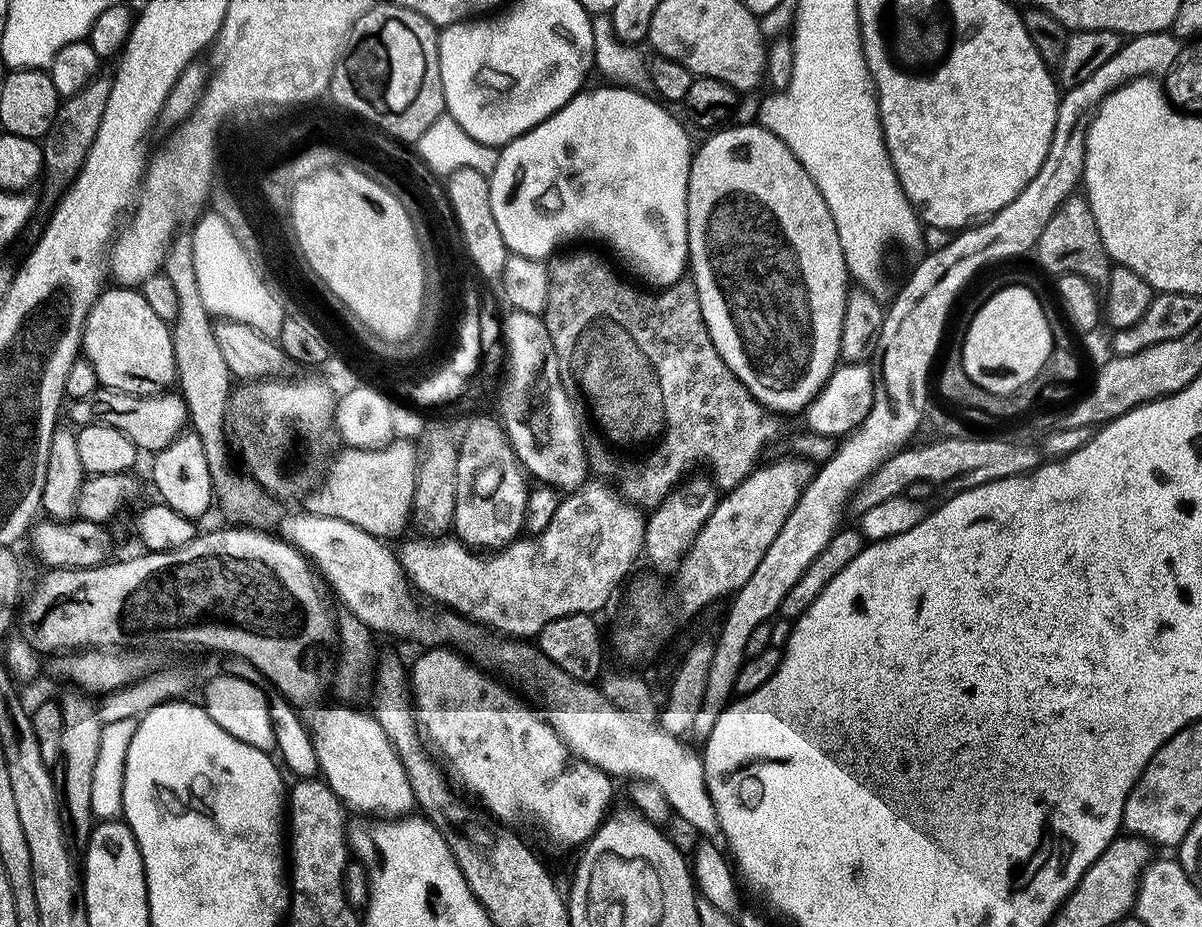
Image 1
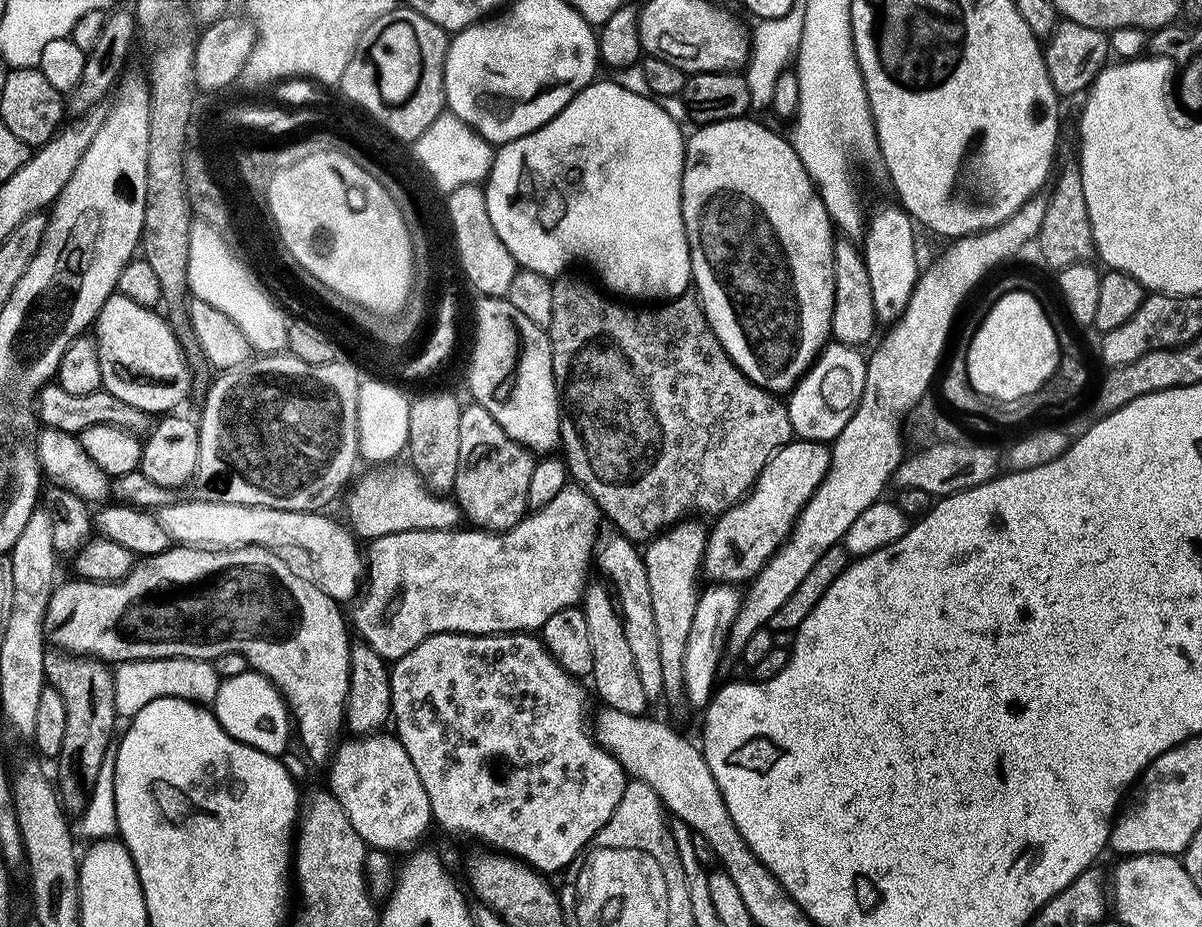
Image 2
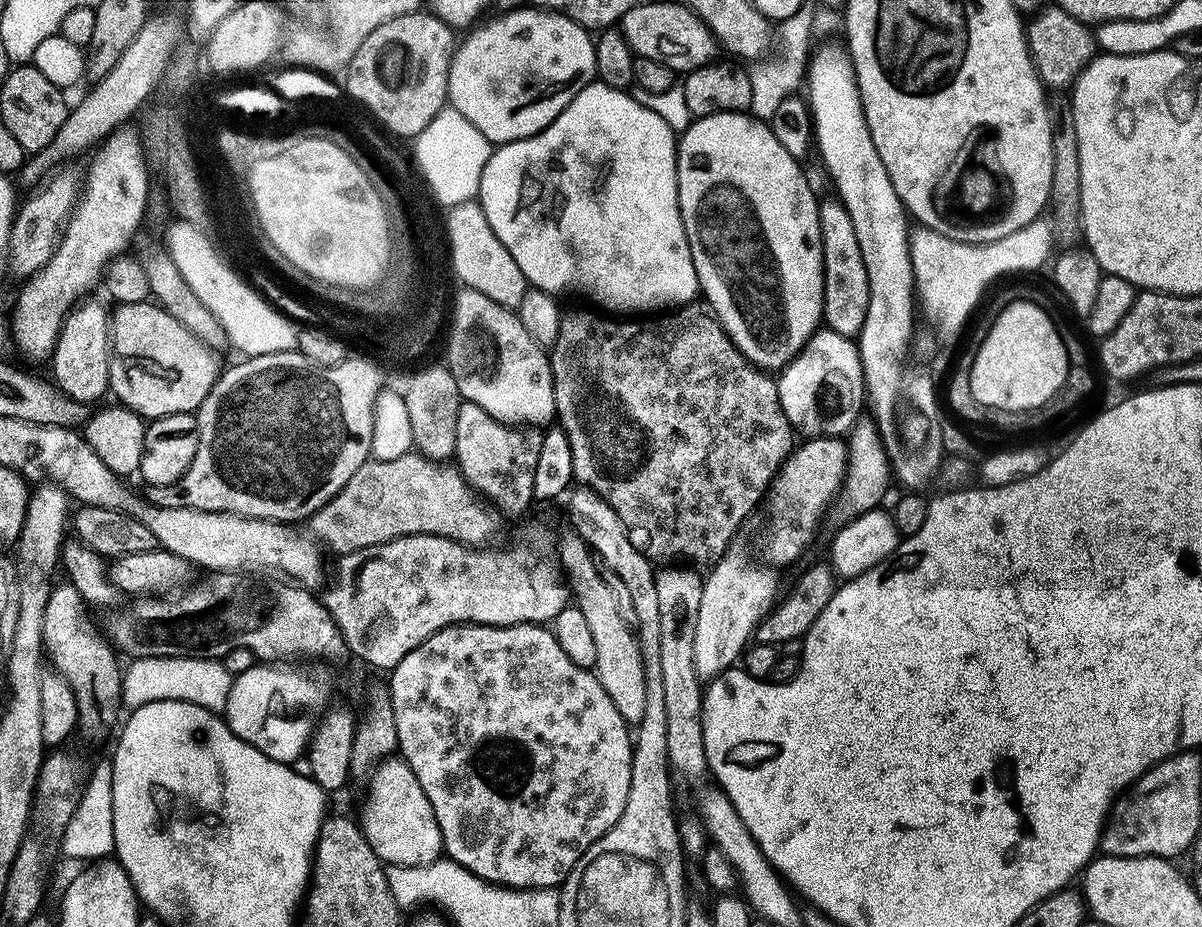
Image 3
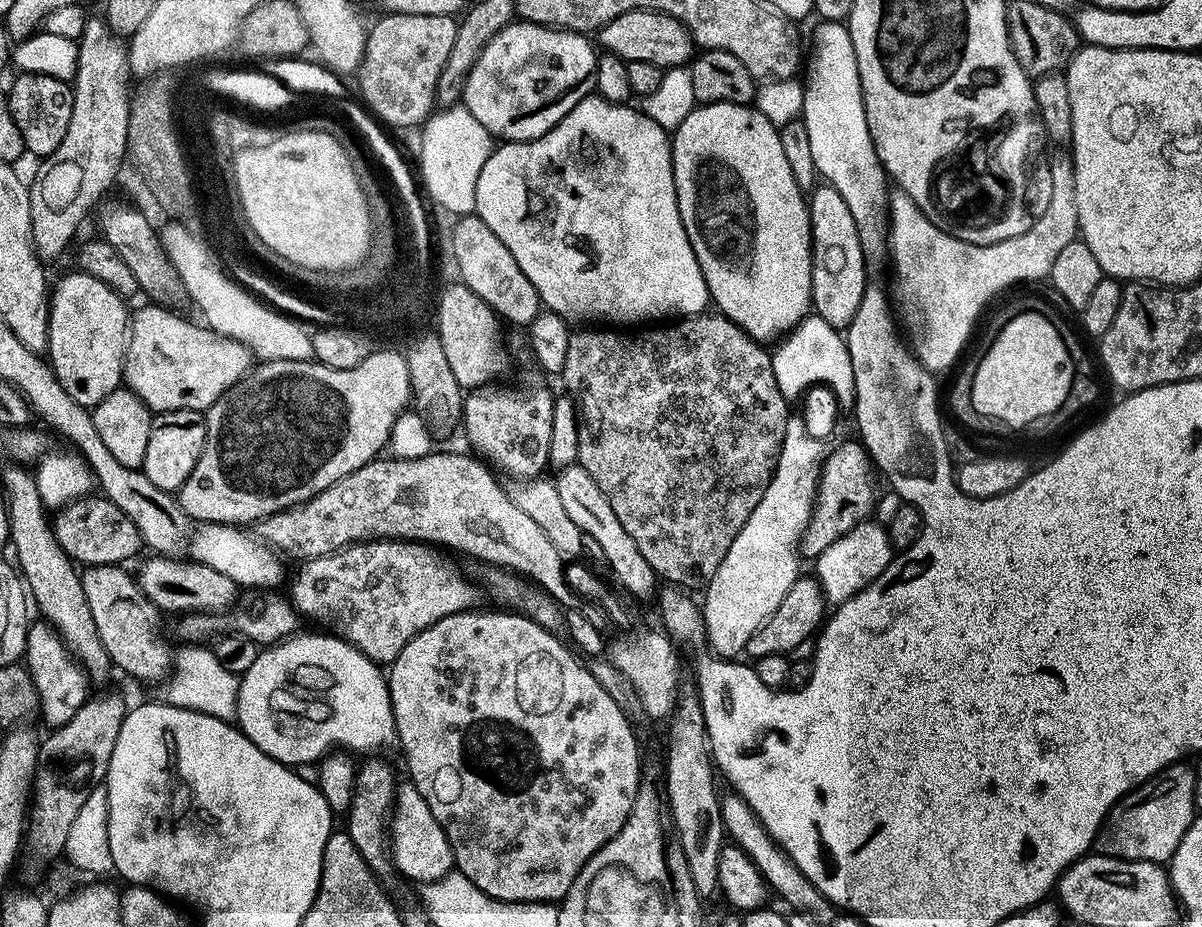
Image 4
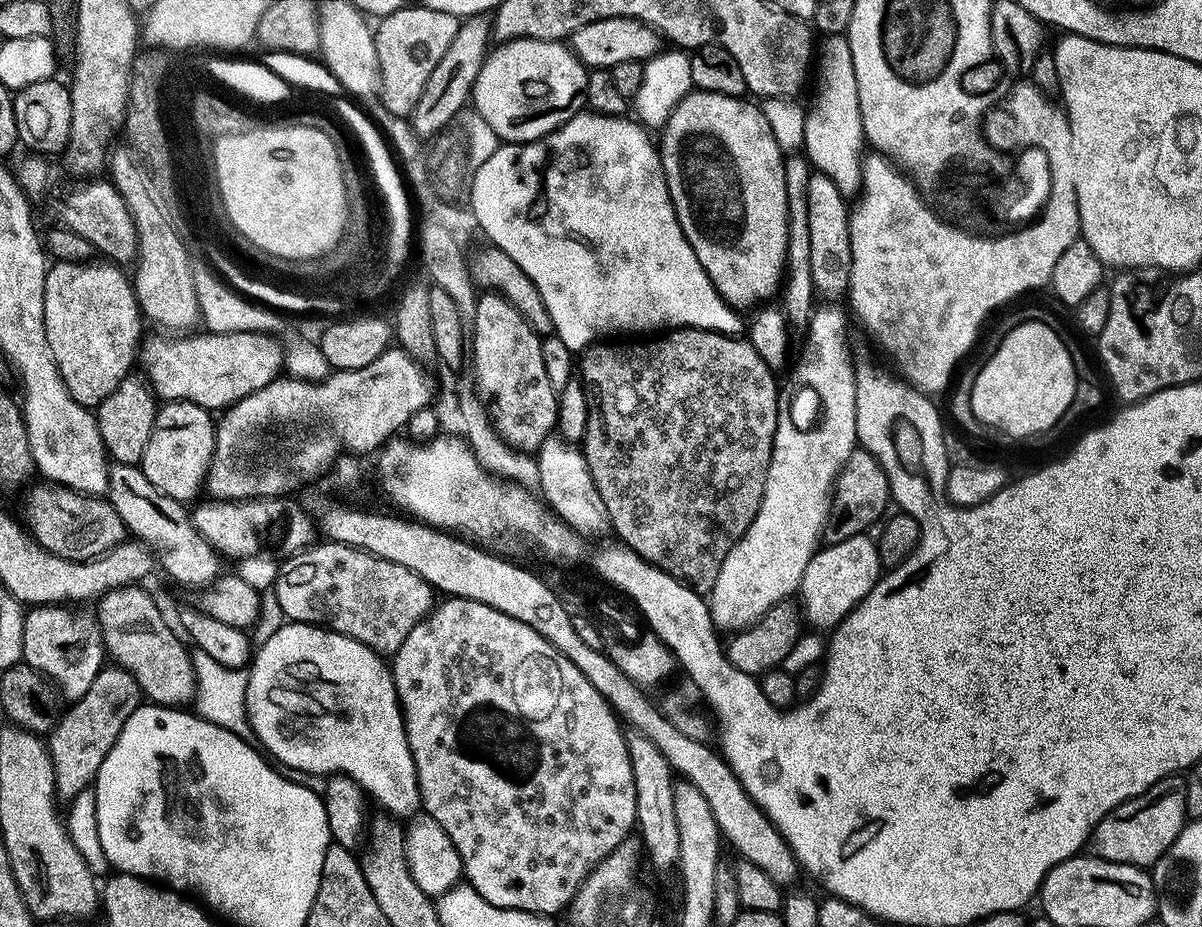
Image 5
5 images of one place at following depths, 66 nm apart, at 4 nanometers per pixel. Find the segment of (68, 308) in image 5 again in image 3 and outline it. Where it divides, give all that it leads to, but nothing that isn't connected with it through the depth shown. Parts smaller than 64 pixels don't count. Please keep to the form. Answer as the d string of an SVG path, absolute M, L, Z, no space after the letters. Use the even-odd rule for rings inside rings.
M89 299L81 302L64 318L60 336L56 339L56 349L52 351L50 365L56 387L72 400L91 405L109 391L110 374L110 312L98 301Z

